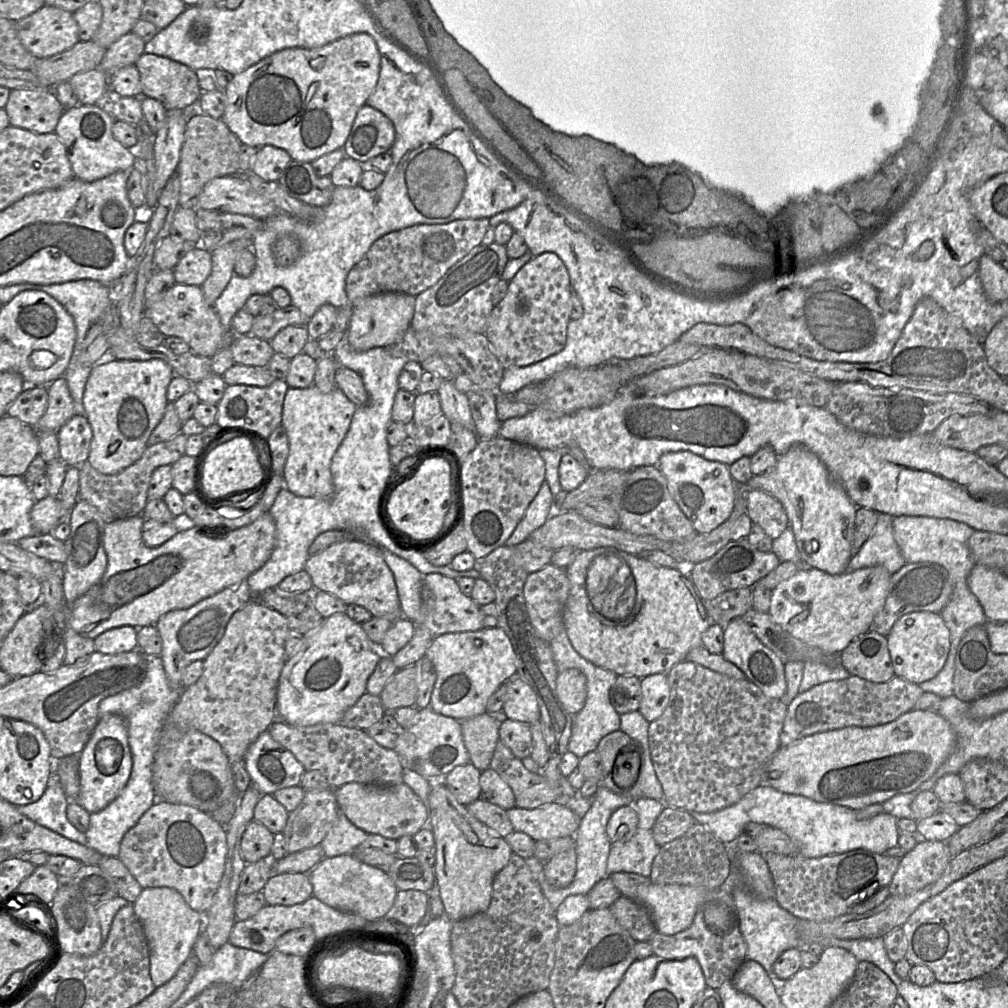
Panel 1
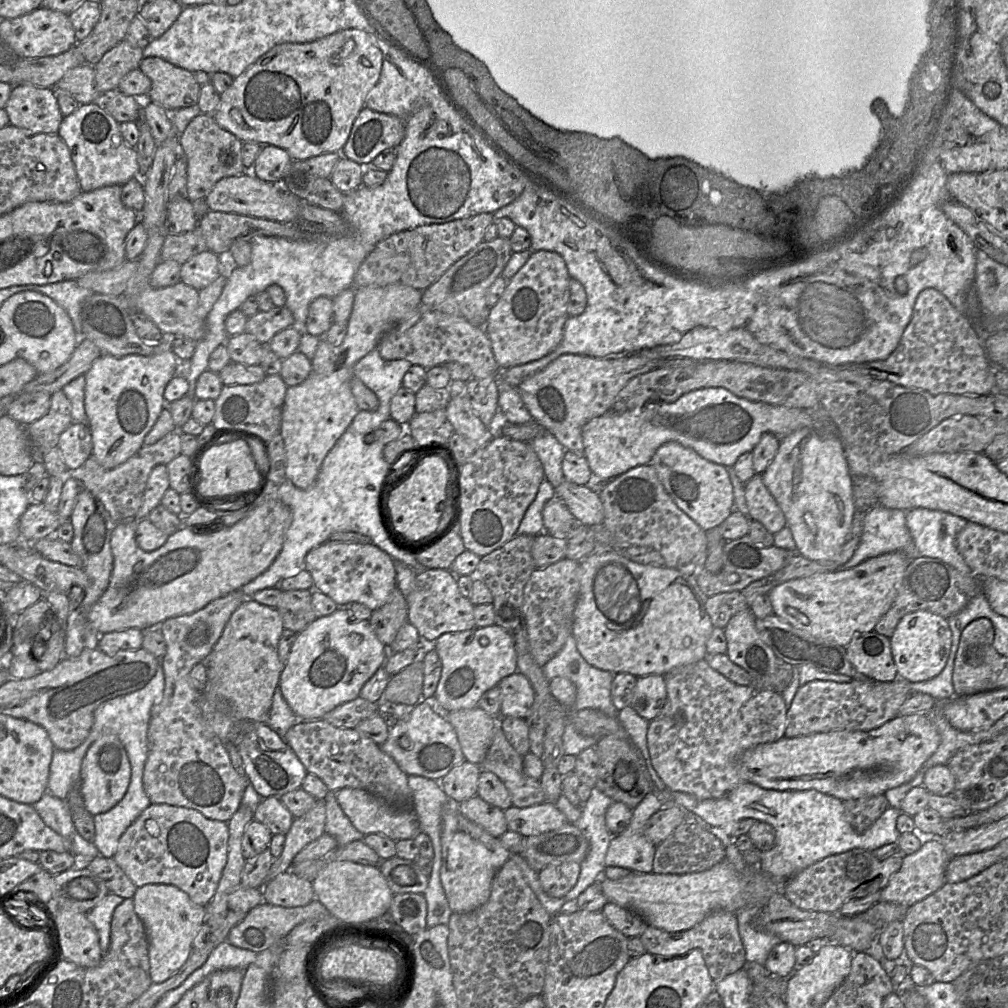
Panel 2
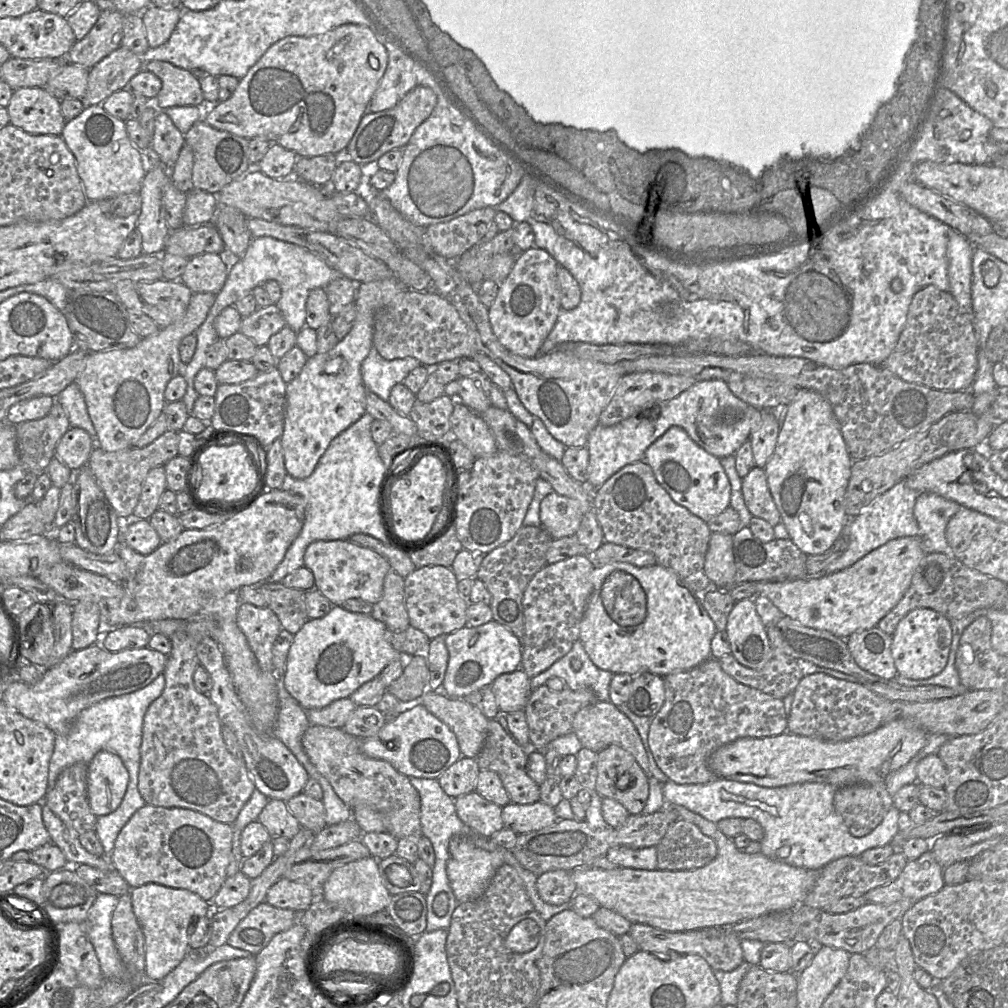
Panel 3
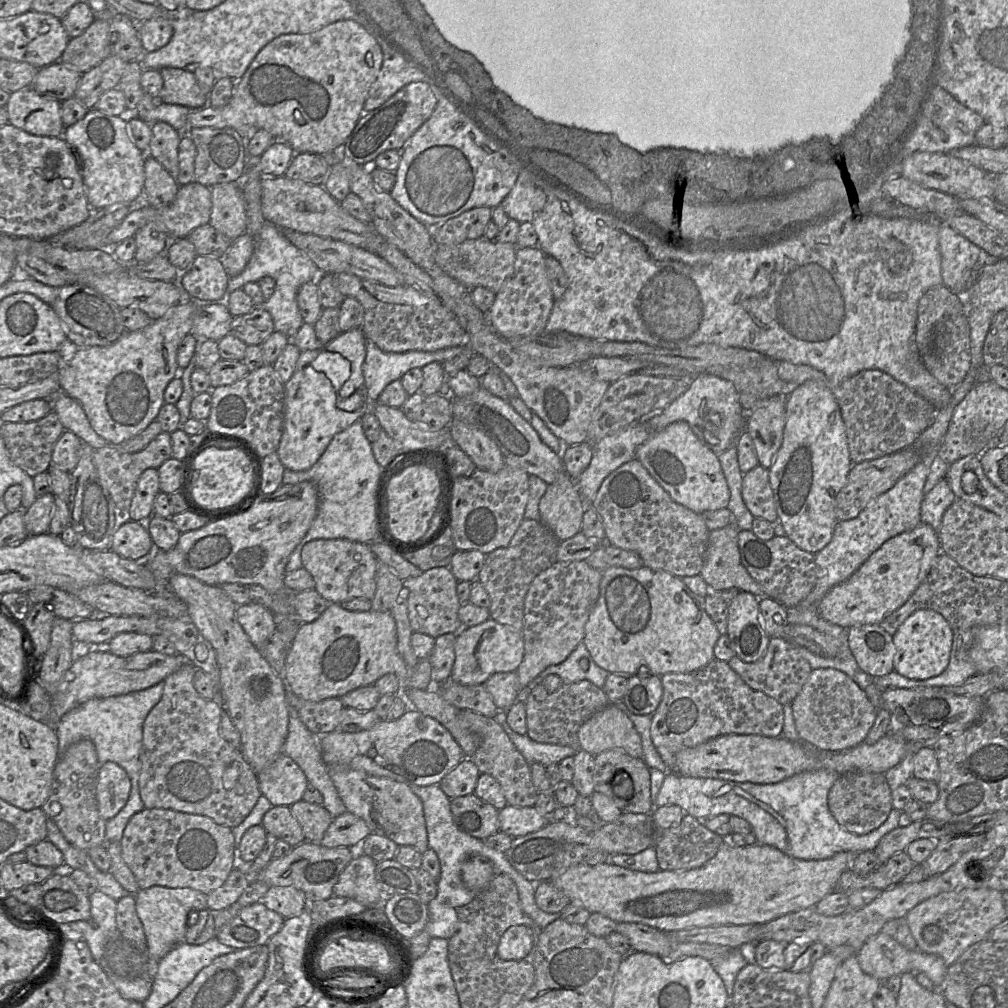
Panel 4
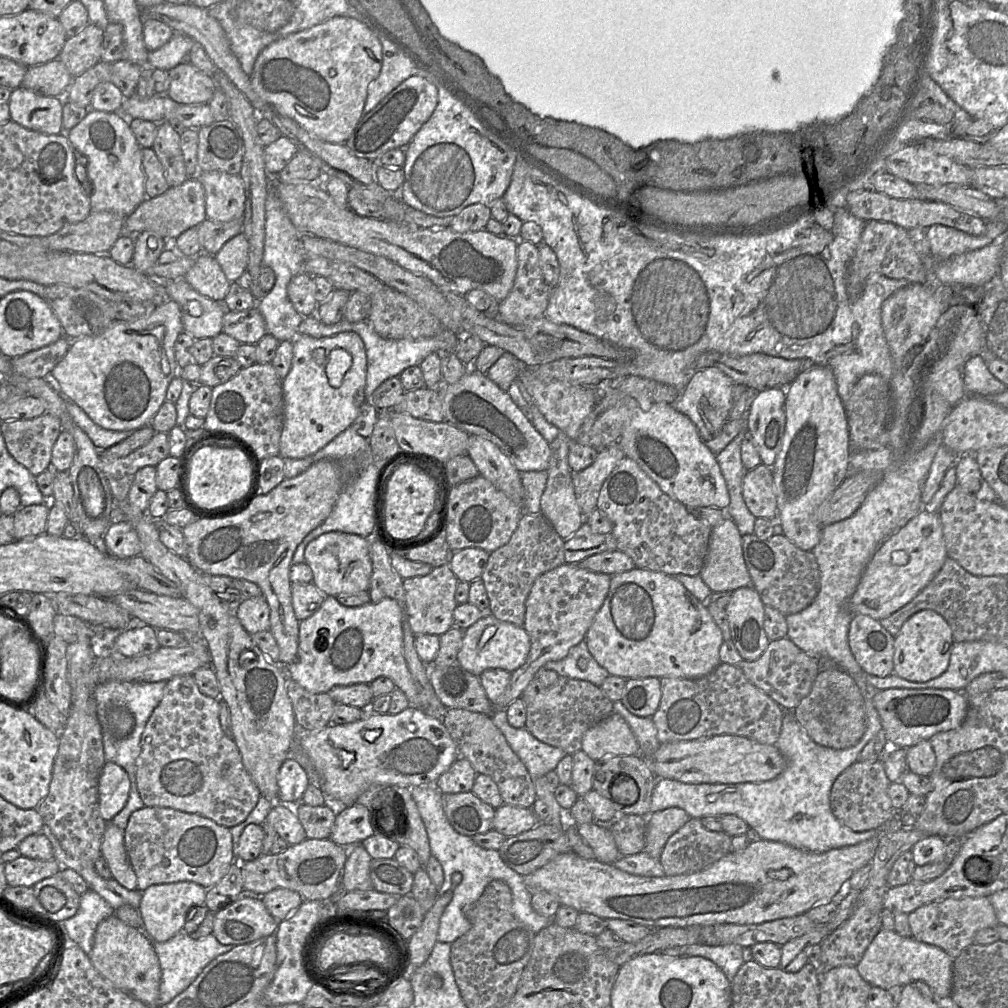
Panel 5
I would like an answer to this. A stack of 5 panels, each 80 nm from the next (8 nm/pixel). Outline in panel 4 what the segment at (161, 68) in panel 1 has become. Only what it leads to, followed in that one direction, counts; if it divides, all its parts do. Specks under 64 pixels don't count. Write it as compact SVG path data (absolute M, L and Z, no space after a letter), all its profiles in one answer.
M162 68L164 85L160 93L162 103L182 105L197 110L208 105L208 95L192 69Z

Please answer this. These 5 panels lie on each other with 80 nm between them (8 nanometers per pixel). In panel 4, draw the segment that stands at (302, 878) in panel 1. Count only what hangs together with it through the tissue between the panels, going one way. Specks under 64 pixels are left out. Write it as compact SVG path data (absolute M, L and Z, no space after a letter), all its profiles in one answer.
M292 886L270 887L261 902L285 919L301 914L309 906L305 893Z

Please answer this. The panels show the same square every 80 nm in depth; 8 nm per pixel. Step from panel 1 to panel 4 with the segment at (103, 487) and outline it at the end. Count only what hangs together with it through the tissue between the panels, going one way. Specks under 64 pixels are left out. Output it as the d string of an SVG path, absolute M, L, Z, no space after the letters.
M163 431L141 451L126 453L120 447L108 444L105 447L94 449L92 456L100 479L123 516L127 516L141 474L149 468L158 469L169 458L172 458L171 433Z

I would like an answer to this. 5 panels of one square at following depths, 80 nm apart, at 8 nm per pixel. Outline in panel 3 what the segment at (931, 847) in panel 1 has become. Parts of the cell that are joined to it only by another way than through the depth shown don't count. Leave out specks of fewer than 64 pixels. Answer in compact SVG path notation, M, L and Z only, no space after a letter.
M930 849L919 858L909 860L893 882L871 889L862 897L878 904L891 904L905 898L917 902L945 885L943 871Z

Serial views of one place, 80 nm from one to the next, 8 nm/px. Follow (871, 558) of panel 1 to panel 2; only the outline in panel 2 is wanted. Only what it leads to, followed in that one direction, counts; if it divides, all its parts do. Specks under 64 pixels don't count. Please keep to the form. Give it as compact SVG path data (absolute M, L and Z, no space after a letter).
M876 504L866 511L864 529L859 546L851 559L840 566L837 570L848 570L870 558L893 552L900 552L909 560L919 557L916 555L914 542L907 528L906 512L903 510L885 508Z

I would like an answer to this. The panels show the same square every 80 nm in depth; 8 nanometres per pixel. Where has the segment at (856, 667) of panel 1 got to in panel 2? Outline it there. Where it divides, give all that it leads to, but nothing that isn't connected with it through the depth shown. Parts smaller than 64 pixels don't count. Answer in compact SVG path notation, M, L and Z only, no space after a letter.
M874 630L858 633L845 648L848 660L868 679L884 683L898 679L888 637Z

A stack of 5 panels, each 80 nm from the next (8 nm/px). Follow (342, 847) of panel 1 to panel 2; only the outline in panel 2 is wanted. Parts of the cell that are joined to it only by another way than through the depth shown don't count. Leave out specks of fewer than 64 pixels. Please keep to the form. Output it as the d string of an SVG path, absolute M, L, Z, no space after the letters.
M328 791L323 801L326 807L325 833L336 839L338 847L363 839L364 835L352 825L341 809L334 792Z

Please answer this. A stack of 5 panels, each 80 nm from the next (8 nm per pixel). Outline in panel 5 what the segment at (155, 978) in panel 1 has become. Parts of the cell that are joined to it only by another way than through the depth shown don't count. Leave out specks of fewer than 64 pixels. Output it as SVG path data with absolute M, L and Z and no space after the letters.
M191 881L149 886L142 892L139 906L145 933L156 942L165 942L174 937L183 930L189 910L205 905L206 891L203 886Z

